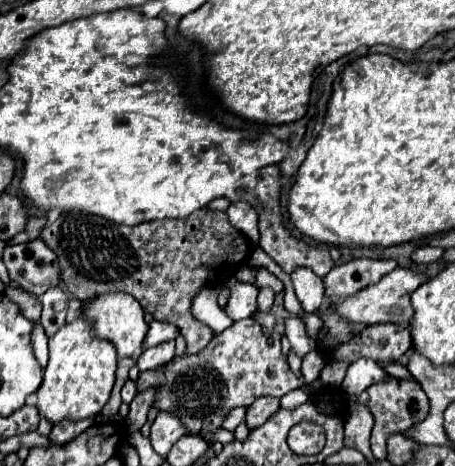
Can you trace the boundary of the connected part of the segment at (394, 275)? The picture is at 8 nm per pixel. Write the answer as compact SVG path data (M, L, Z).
M395 268L393 272L385 274L377 284L363 288L359 294L353 294L345 298L343 302L335 304L337 314L345 316L349 322L355 324L379 324L379 322L393 322L393 324L409 324L413 318L413 306L411 306L411 294L427 280L425 274L407 270L407 268Z

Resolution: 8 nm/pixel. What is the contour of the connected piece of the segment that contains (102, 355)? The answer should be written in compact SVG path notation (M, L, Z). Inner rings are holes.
M77 316L49 338L49 364L43 374L43 382L37 390L37 408L41 416L53 424L63 418L83 420L97 416L107 404L117 370L117 350L109 340L99 340L91 332L91 322L85 316Z

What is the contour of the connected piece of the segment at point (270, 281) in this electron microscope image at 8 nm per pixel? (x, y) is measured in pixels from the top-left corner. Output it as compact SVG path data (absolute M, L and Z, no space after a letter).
M259 270L257 272L257 282L255 282L259 288L263 288L263 286L269 286L269 288L273 288L273 292L275 294L281 294L283 292L283 284L273 276L273 274L269 274L267 270Z

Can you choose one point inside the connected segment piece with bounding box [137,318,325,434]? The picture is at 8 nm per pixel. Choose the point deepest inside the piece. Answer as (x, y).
(239, 365)

